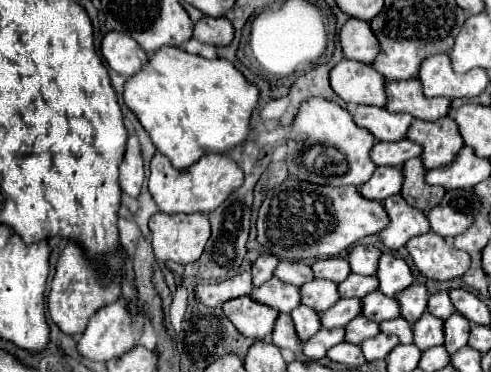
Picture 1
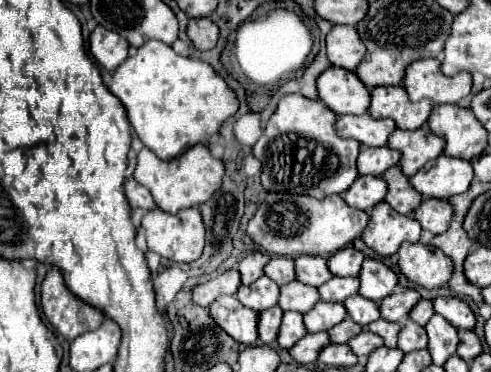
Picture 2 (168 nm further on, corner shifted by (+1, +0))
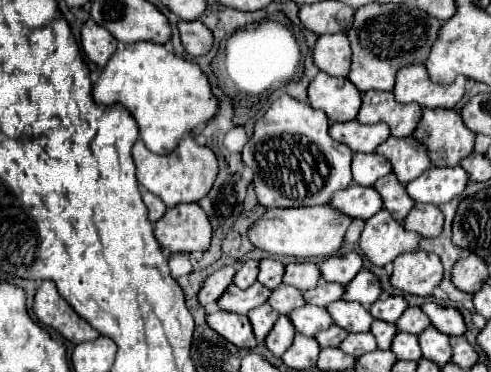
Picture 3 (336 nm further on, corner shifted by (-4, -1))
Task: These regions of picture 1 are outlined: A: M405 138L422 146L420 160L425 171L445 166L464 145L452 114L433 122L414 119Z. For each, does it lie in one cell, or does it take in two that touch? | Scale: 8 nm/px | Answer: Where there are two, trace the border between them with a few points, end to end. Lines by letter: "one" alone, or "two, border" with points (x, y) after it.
A: one

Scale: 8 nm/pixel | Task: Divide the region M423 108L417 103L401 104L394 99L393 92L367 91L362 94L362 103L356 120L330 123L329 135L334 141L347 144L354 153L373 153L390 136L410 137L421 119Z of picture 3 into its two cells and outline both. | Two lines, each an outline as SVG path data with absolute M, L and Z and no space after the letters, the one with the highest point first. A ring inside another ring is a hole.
M371 90L362 94L356 120L364 124L386 123L390 136L410 137L421 119L422 110L417 103L398 103L393 92Z
M359 121L330 123L329 135L334 141L347 144L354 153L373 153L390 137L386 123L364 124Z

